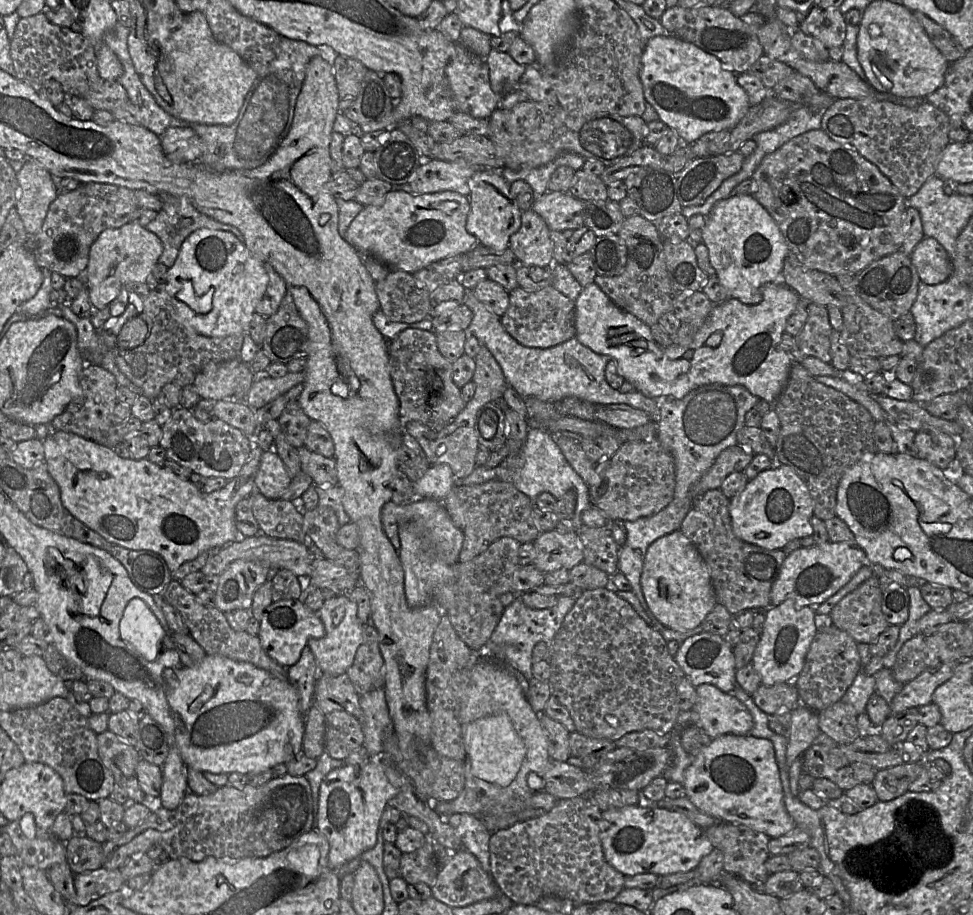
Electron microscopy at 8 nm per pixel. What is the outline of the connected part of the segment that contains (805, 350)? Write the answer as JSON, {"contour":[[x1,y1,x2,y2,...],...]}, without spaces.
{"contour":[[811,302,807,304,807,320,802,330,794,337,793,348,790,350,794,363,801,363,805,357,815,357,825,363,832,361,830,325,827,308]]}

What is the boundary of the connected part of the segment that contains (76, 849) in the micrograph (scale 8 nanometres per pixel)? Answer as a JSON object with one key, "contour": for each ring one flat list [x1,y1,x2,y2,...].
{"contour":[[77,835,66,843,66,861,75,874,94,871,103,865,103,844]]}

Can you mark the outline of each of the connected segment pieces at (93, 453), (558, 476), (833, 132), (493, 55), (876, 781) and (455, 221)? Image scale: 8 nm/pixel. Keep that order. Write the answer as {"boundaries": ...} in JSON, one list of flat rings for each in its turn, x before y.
{"boundaries":[[[54,430,43,441,43,445,44,462,59,486,62,505,75,518,112,544,132,550,150,550,160,555,171,573,205,551,220,549,236,542,239,531,235,523,235,508,240,500,256,491,255,478,263,453,254,446,238,476,229,480,222,489,204,493,190,480,179,477,170,469,160,467,148,458,121,458,113,449,72,432]],[[529,428,525,444,521,450,517,454,512,453,510,456,507,456,498,467,476,466,465,479,455,481,455,486,472,486,491,480,512,482,519,491,528,496,534,506,537,497,543,492,551,493,559,500,569,490,575,490,577,503,571,521,577,532,584,526,581,520,583,511,592,506,589,487,567,462,552,435,541,428]],[[837,98,823,112,820,129,834,141,855,149,876,165,905,198,914,195,922,184,935,174,937,161,950,143,949,117,926,100,916,107,908,107,875,98]],[[493,49,485,59,489,67,490,85,492,90,503,96,517,89,518,81,526,66,517,63,508,52]],[[921,762,878,770,870,785,879,801,890,801,909,791,909,785,918,777,922,767]],[[390,191,379,200,364,206,350,223,345,234,345,240,359,253,374,256,391,270,402,270,413,274,433,262,458,254,465,254,477,245,477,238,466,230,469,212,469,197,454,191,424,194]]]}

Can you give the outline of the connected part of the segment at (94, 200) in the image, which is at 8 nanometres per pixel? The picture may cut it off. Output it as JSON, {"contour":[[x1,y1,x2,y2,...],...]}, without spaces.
{"contour":[[80,184,77,189,58,195,52,202,41,230,30,236,28,247,42,270,59,273,65,278,82,278,90,247,97,237,104,230,119,228,131,222,138,209,132,190,112,184]]}

